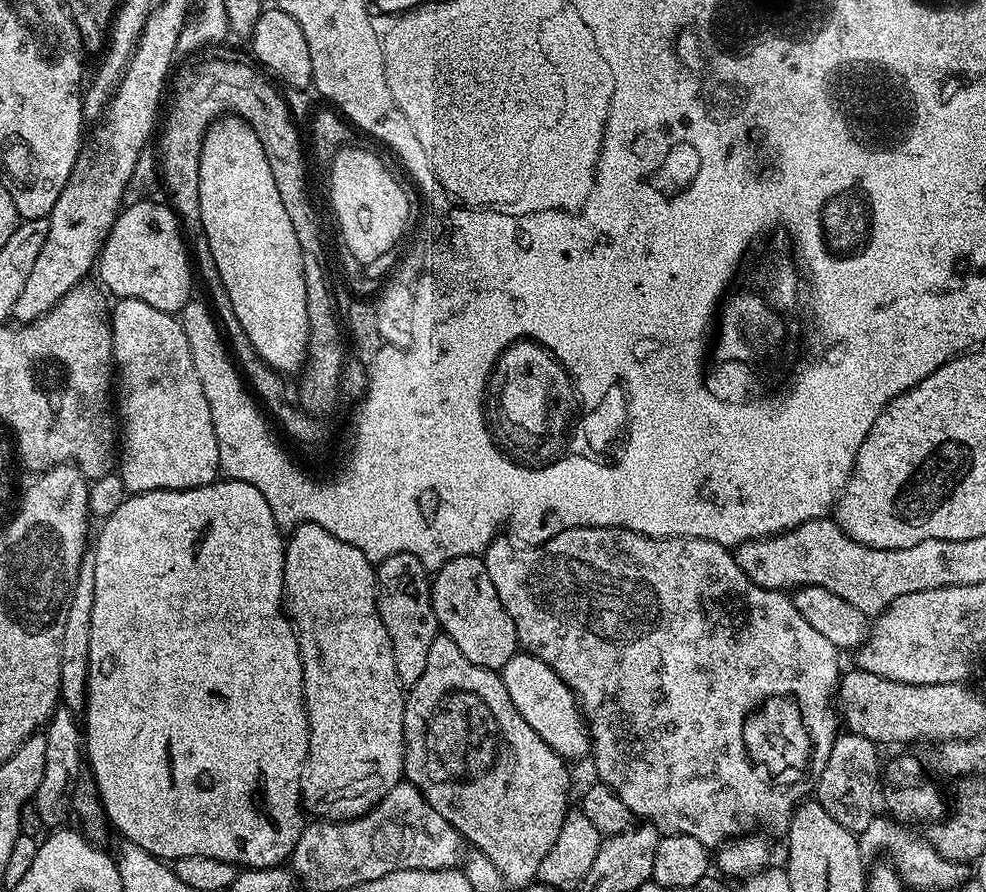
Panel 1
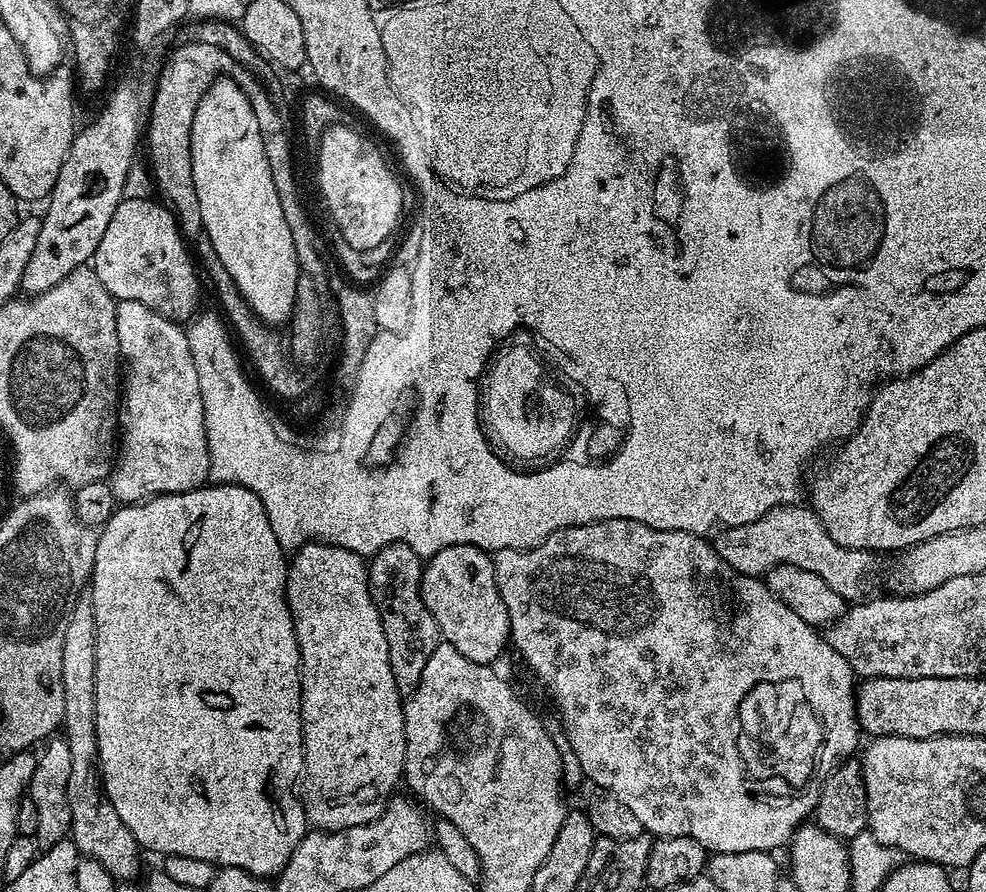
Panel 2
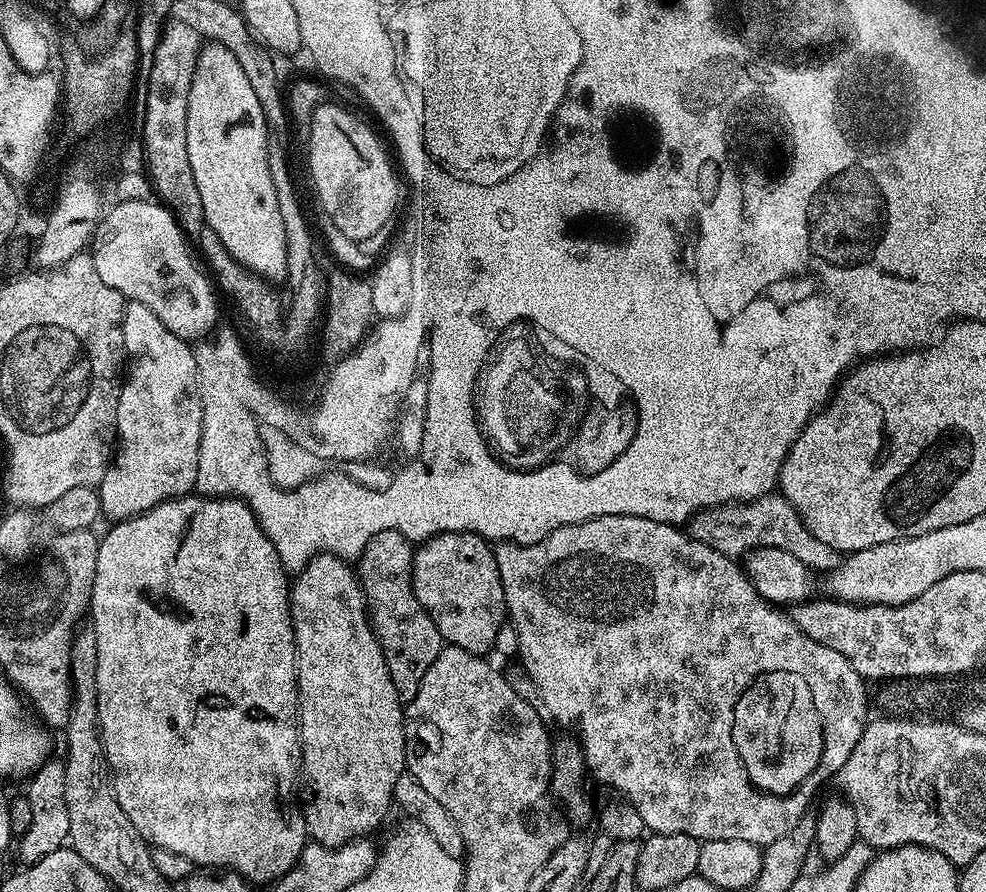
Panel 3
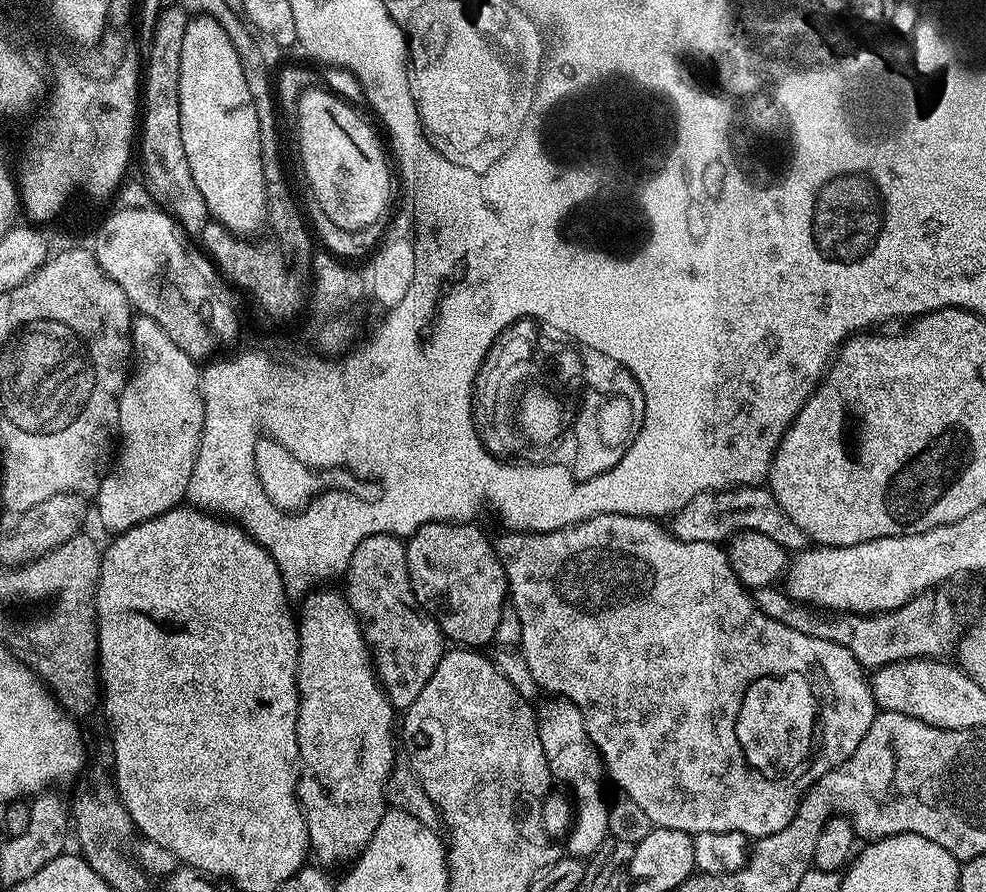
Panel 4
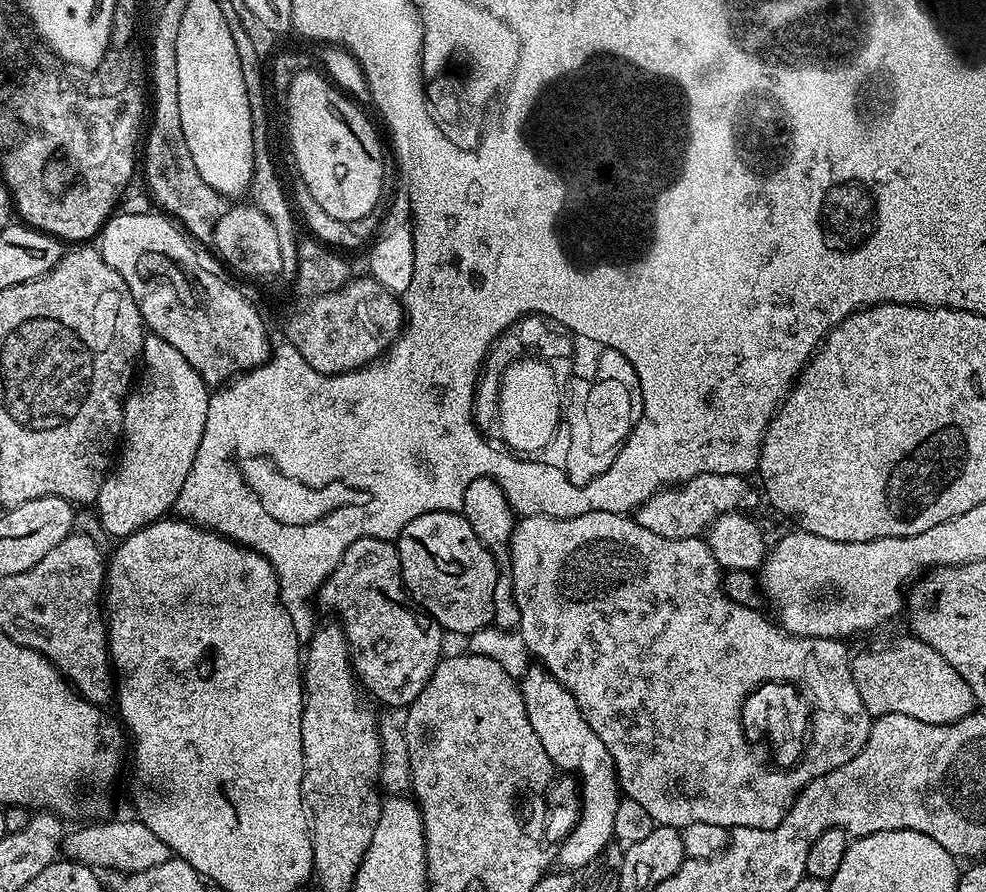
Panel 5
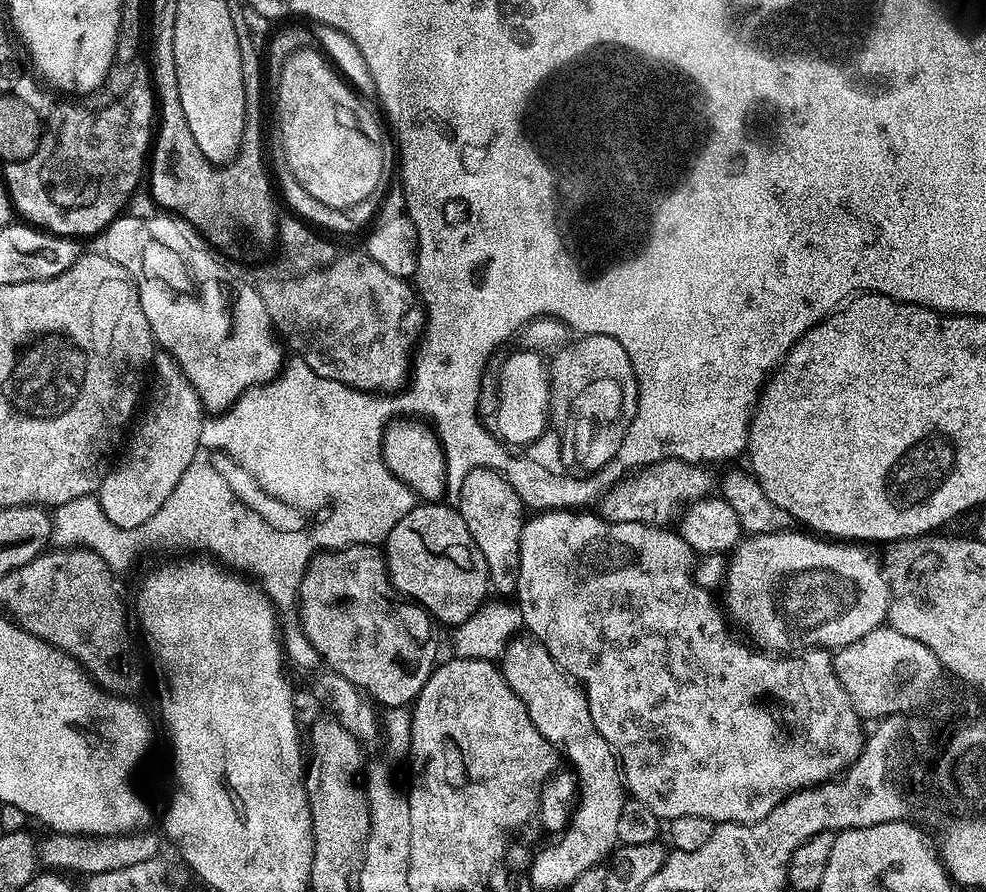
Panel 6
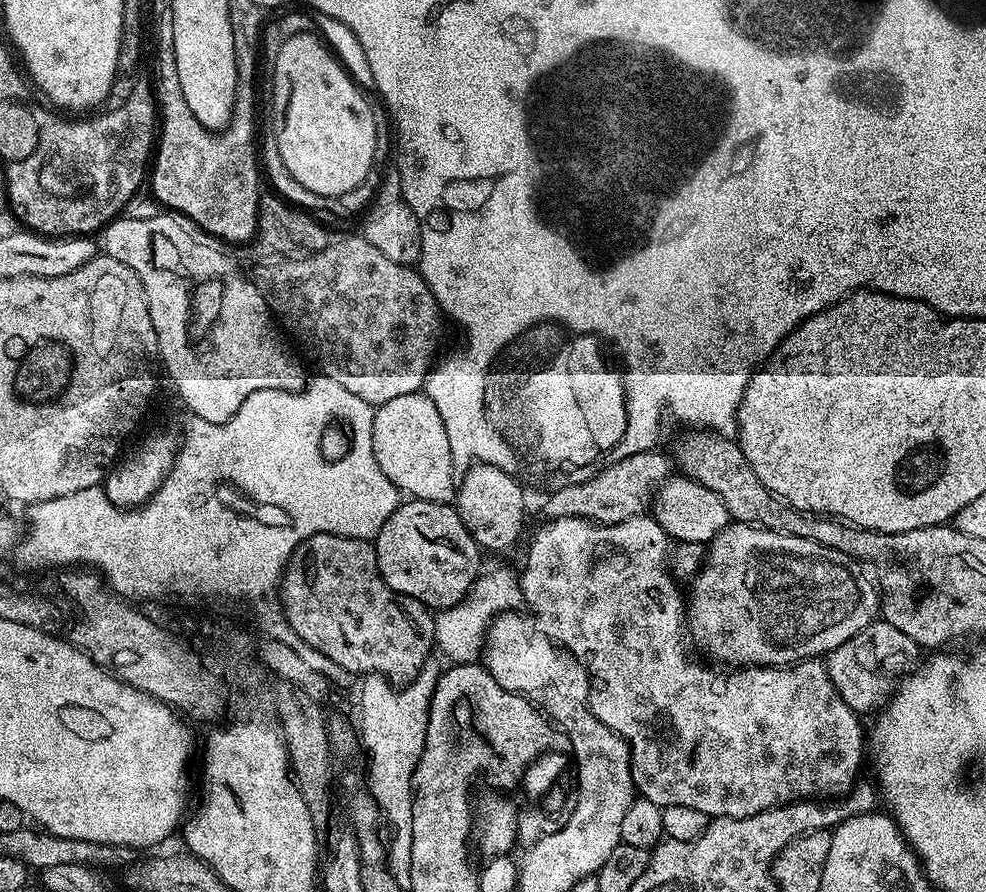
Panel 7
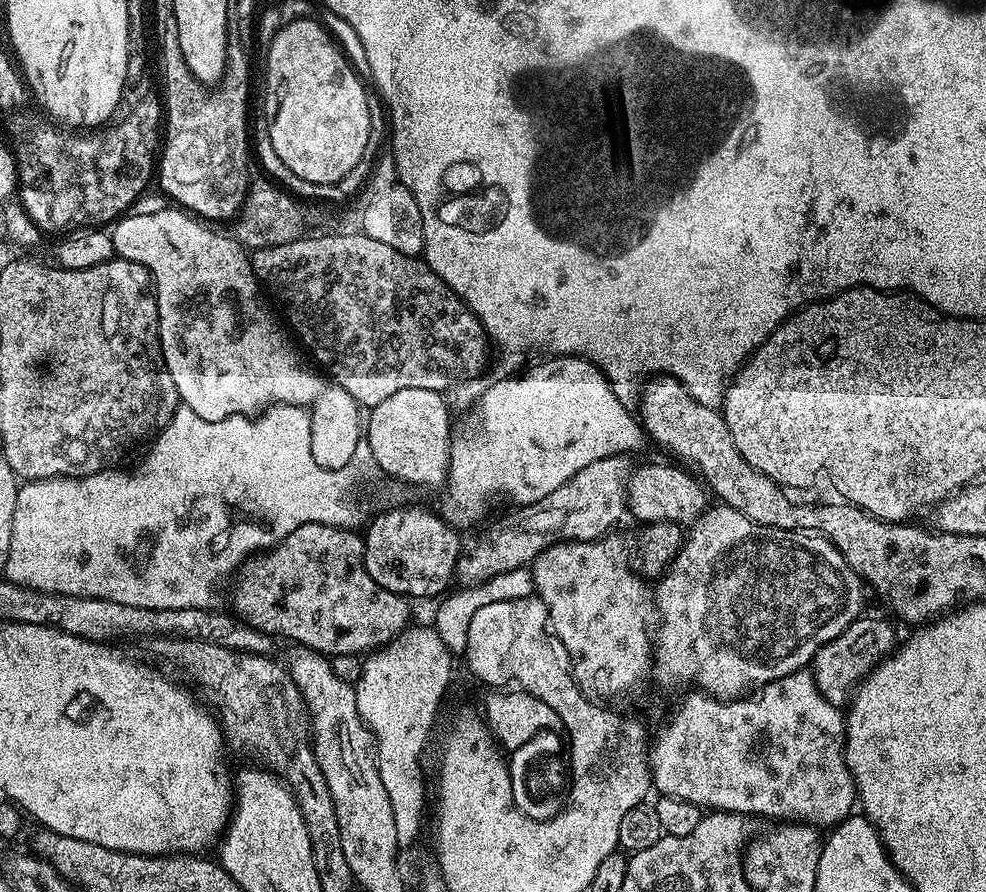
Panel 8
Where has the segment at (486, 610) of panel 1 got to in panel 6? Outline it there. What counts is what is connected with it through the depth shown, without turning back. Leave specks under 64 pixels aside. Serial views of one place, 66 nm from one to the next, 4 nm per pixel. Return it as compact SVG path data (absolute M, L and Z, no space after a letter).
M420 502L410 510L390 530L387 540L383 541L382 551L388 562L388 577L396 591L415 600L428 611L441 625L455 626L468 620L485 604L490 596L488 566L474 538L466 528L465 522L453 505L447 502Z

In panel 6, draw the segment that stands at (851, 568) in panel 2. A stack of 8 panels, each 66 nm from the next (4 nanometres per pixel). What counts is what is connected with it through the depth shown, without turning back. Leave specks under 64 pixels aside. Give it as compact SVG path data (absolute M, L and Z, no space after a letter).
M663 460L657 464L650 464L639 474L625 479L612 488L599 501L599 515L610 522L638 522L653 526L671 525L671 520L673 519L673 523L677 519L685 502L703 500L713 491L714 480L712 484L712 476L708 472L711 471L707 467L687 464L683 460Z

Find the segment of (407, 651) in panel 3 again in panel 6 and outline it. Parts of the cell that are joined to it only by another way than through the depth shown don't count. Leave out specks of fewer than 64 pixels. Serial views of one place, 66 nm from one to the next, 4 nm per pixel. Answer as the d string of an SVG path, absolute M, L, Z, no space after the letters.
M352 544L349 548L321 552L309 560L300 579L298 618L306 630L306 638L310 638L314 650L318 650L321 661L373 701L385 704L388 710L411 705L438 663L437 625L433 617L415 600L409 600L396 591L388 577L388 562L375 544Z

